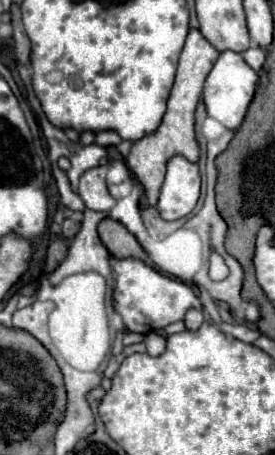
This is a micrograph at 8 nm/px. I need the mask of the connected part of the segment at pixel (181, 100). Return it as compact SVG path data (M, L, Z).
M191 29L187 35L187 41L185 41L185 47L181 51L175 83L173 83L173 89L169 93L167 111L163 115L161 125L157 127L157 131L135 141L131 147L131 153L127 157L127 165L135 173L135 177L143 183L143 187L147 191L149 205L157 203L159 189L161 189L163 177L165 177L165 165L173 155L183 155L189 161L199 159L199 145L195 141L195 107L201 99L203 83L205 83L209 71L213 69L217 57L219 57L219 51L203 37L203 33L199 29Z

